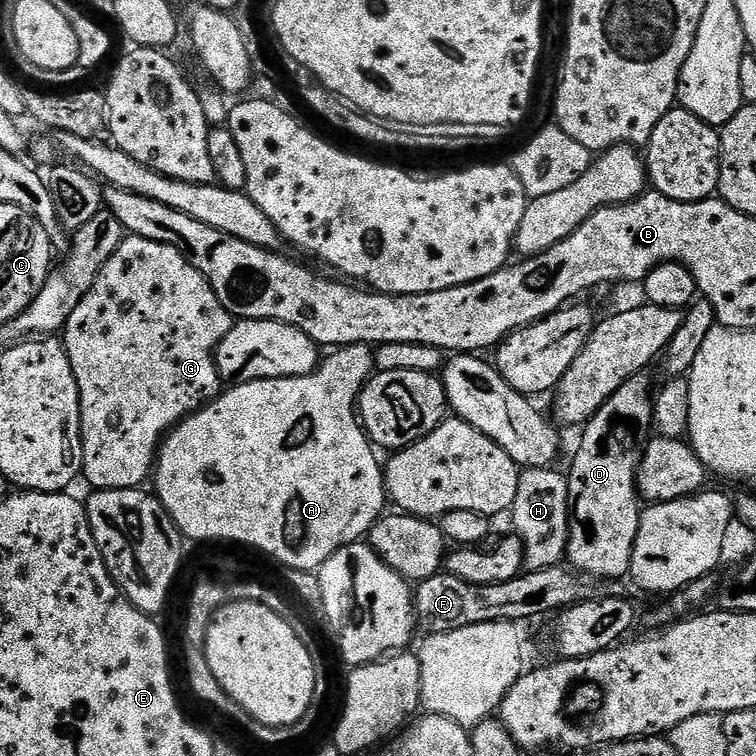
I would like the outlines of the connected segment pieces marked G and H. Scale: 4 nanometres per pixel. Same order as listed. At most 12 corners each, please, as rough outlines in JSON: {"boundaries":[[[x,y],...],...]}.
{"boundaries":[[[125,235],[62,329],[83,479],[149,483],[234,318]],[[521,471],[510,509],[525,565],[568,555],[568,482]]]}

